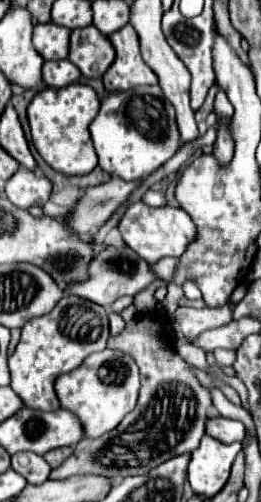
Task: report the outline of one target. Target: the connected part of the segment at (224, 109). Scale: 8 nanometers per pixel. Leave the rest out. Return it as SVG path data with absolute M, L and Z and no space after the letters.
M219 91L217 97L215 97L215 113L217 113L219 117L231 117L231 115L233 115L231 103L229 103L227 97L223 95L223 91Z

